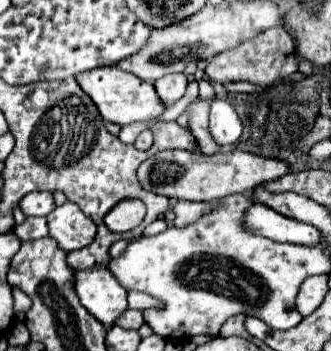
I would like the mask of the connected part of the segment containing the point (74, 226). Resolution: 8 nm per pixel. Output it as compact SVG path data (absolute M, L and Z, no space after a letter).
M66 202L48 214L48 228L50 236L64 252L80 250L96 238L96 224L72 202Z

